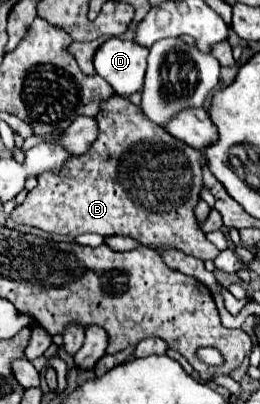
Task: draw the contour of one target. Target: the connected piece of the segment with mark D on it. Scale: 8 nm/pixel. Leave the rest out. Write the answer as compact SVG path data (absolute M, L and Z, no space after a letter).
M110 37L98 47L94 55L94 69L112 85L114 93L128 97L144 85L146 57L146 47L136 45L134 41Z

